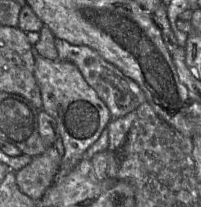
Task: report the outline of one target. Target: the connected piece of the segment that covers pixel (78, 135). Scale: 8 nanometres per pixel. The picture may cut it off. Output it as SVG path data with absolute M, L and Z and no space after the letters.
M34 47L32 52L35 58L34 75L42 96L42 109L56 121L57 132L64 146L61 166L69 167L71 163L84 159L82 155L100 137L112 117L107 105L86 82L75 64L43 58Z

